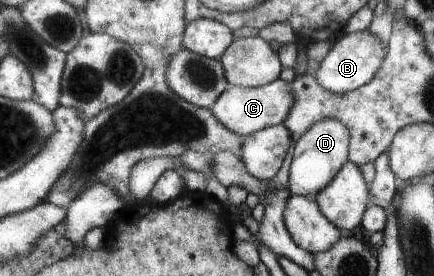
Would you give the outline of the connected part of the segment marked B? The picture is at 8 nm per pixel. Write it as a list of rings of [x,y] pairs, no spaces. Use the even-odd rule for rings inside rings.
[[[367,29],[361,32],[343,33],[337,36],[332,44],[330,51],[320,58],[314,77],[322,87],[335,94],[346,94],[366,85],[374,77],[374,74],[381,69],[382,62],[385,61],[386,54],[389,53],[389,48],[382,43],[382,40],[377,35],[372,35]]]

